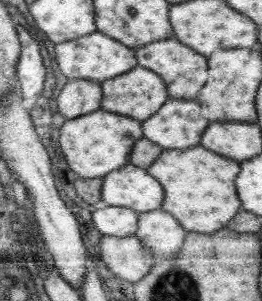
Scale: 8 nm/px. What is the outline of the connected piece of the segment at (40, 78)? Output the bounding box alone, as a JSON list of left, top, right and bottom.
[18,23,47,98]

